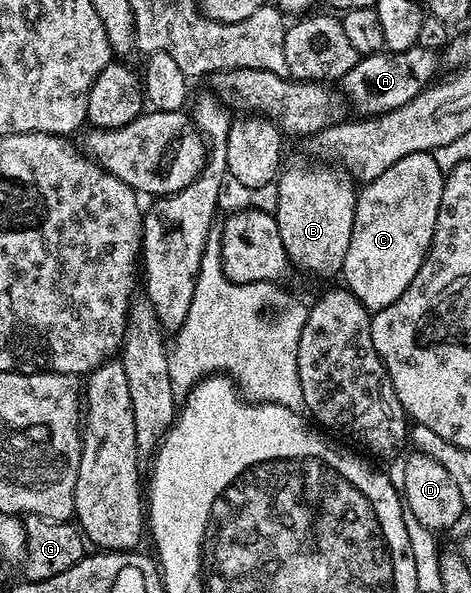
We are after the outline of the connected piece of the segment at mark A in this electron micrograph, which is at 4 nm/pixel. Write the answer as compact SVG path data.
M414 45L404 52L381 52L361 57L340 81L347 101L359 108L361 115L382 115L406 105L430 86L438 70L439 53Z

